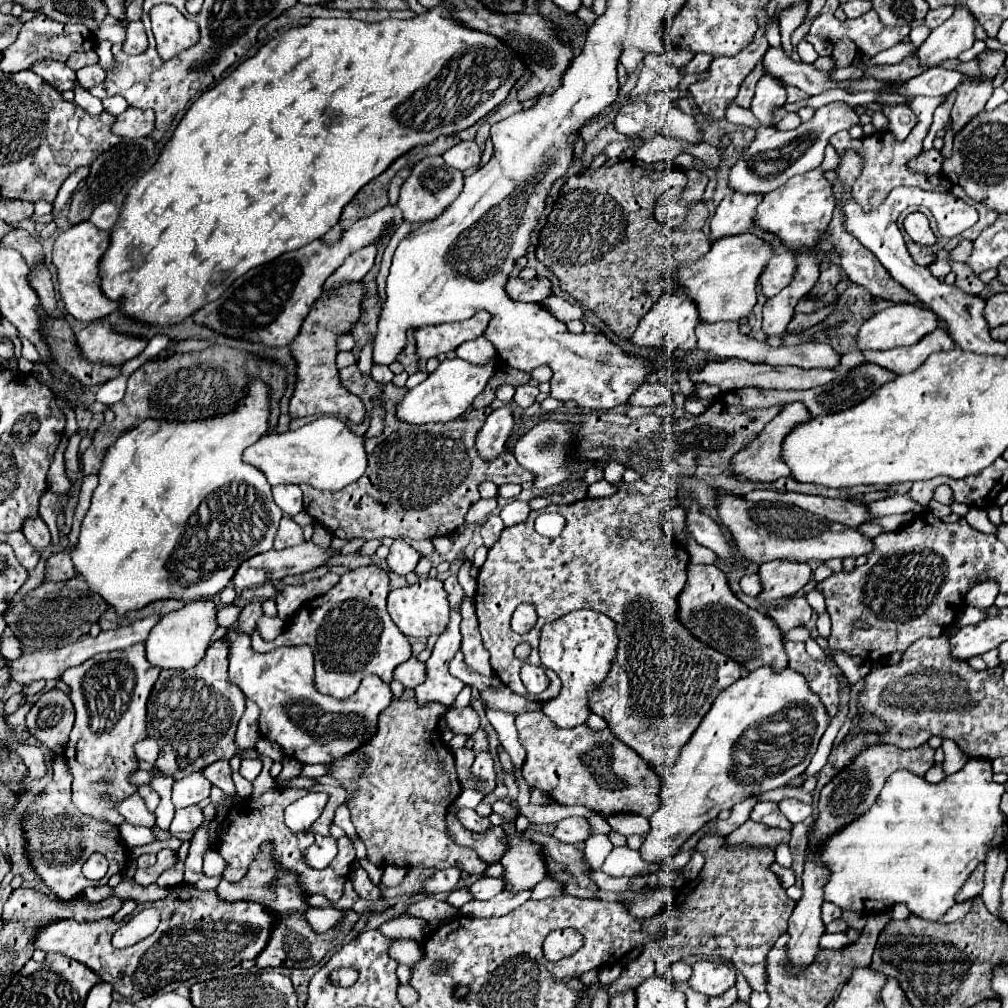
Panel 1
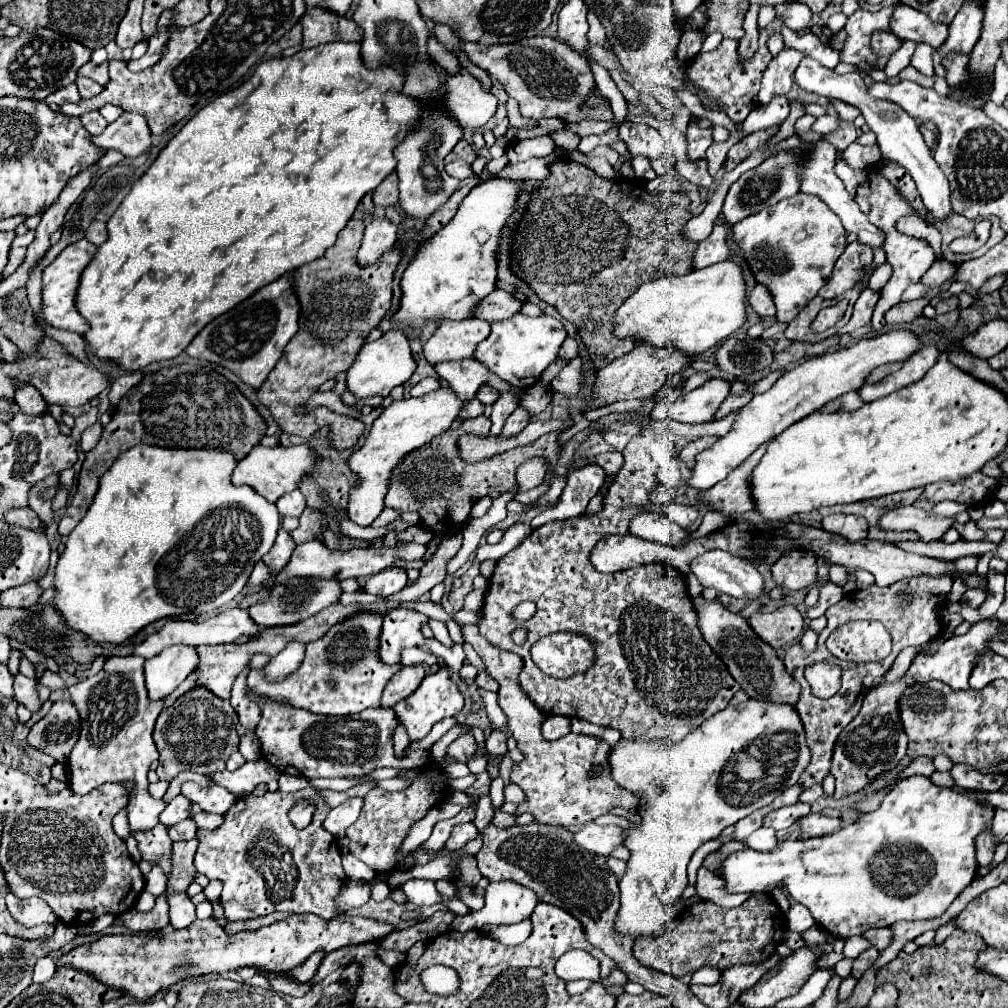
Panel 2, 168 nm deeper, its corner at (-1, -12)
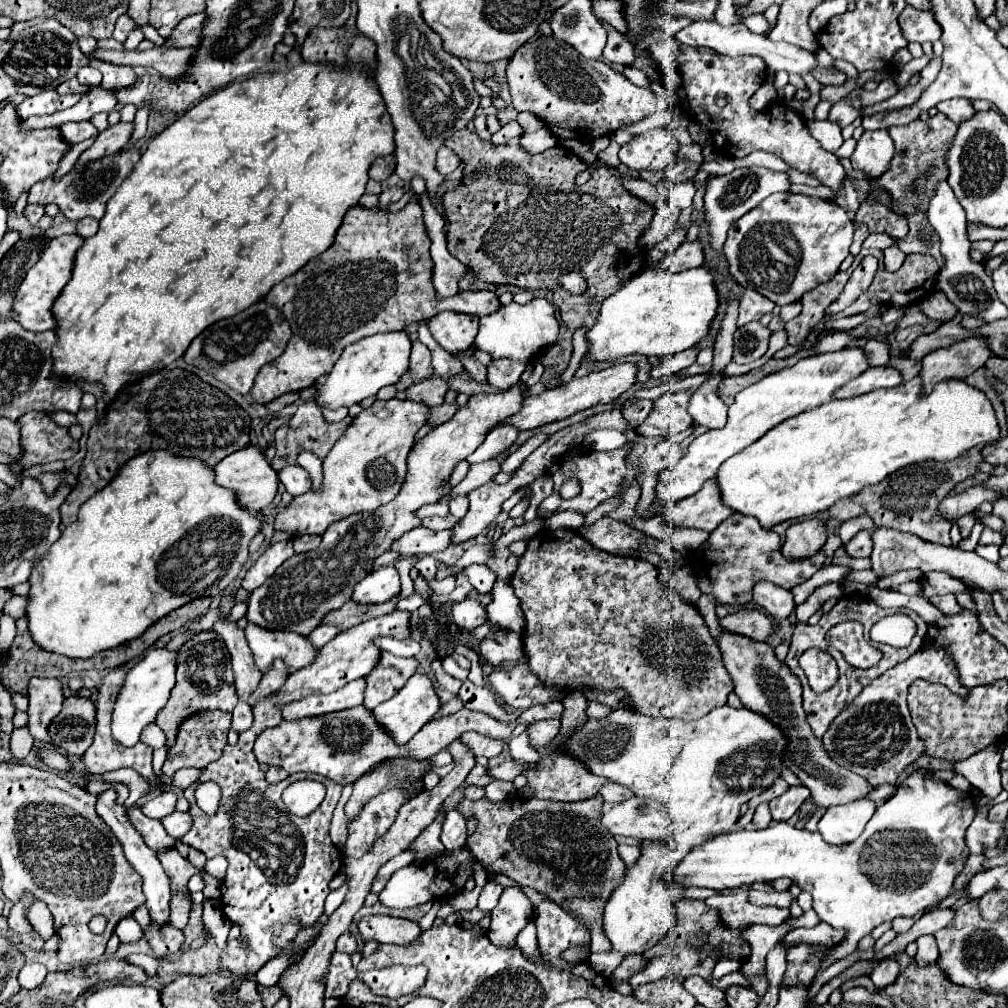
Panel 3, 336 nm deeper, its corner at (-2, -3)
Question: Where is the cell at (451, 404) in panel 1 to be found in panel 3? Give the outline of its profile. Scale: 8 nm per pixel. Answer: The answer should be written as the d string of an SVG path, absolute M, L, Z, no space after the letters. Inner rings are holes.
M376 401L370 409L364 409L346 427L336 445L322 459L322 487L310 489L280 509L274 519L276 531L288 531L294 537L322 535L330 523L350 517L360 511L374 511L400 493L406 481L406 455L414 445L414 435L426 425L428 405L414 401Z

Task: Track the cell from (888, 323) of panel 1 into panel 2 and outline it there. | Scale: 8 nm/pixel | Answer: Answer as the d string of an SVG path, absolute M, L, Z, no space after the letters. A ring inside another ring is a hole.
M907 328L887 330L873 338L861 338L851 348L841 348L835 352L827 352L823 356L809 358L797 368L785 372L767 392L755 394L753 400L741 408L733 424L733 430L729 434L719 438L713 448L697 456L693 476L689 478L689 486L699 490L709 490L717 482L721 482L735 466L747 460L763 442L775 438L797 420L817 412L823 404L827 404L827 400L833 400L843 392L859 390L863 386L865 376L873 368L889 362L905 362L915 350L919 350L919 346L921 346L921 338L915 332Z

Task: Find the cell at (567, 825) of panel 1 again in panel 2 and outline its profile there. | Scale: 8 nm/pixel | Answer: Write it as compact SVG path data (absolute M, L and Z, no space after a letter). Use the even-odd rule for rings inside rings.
M595 822L585 824L573 834L573 840L579 848L593 852L597 856L609 856L615 846L621 844L623 828L617 826L597 826Z

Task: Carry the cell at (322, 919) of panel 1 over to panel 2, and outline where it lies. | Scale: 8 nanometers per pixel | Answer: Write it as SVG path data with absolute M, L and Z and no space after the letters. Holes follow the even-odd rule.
M293 914L289 920L273 922L259 930L245 930L229 936L215 918L205 918L201 920L201 924L195 922L181 930L165 926L155 934L105 934L91 944L75 946L67 954L63 954L61 964L87 972L101 984L127 992L135 1000L145 1002L157 992L167 990L169 986L187 978L231 972L243 966L251 966L271 974L287 972L303 964L317 950L329 954L349 944L381 940L393 930L395 928L389 924L347 914L333 920L323 920L315 914Z

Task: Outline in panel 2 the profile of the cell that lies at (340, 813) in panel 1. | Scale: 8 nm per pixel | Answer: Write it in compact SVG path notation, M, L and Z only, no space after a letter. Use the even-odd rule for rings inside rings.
M347 852L343 856L343 866L345 866L345 872L349 876L349 880L371 880L375 878L375 872L371 872L361 860L357 860L351 852Z

